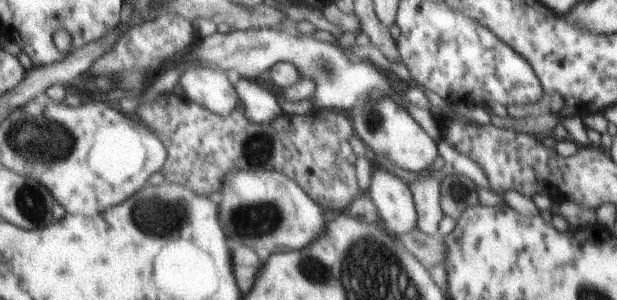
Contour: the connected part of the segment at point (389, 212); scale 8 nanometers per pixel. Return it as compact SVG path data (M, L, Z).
M384 169L372 172L370 187L366 191L384 220L387 233L402 235L417 229L417 212L409 185L398 175Z

